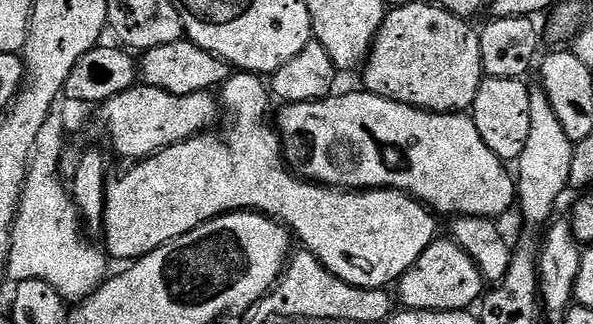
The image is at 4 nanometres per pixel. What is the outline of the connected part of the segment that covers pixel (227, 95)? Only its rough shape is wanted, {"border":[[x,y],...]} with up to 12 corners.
{"border":[[258,74],[233,125],[105,187],[103,248],[132,263],[224,213],[280,221],[336,277],[384,289],[438,240],[399,189],[285,163]]}

